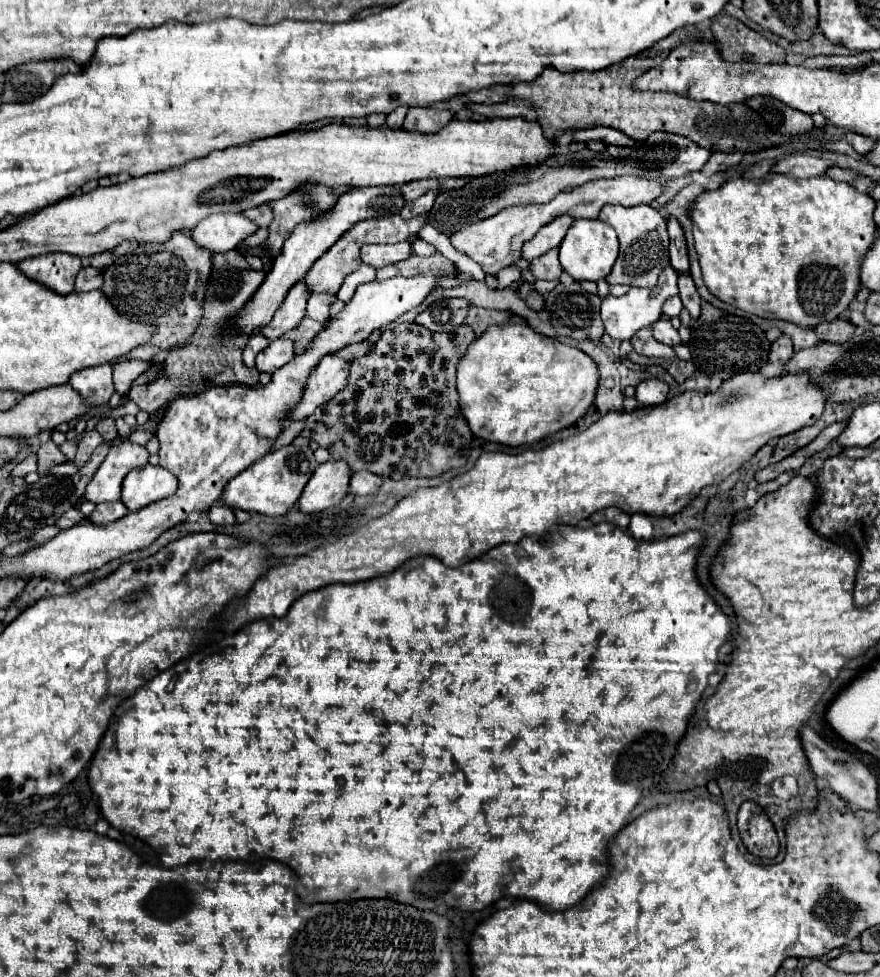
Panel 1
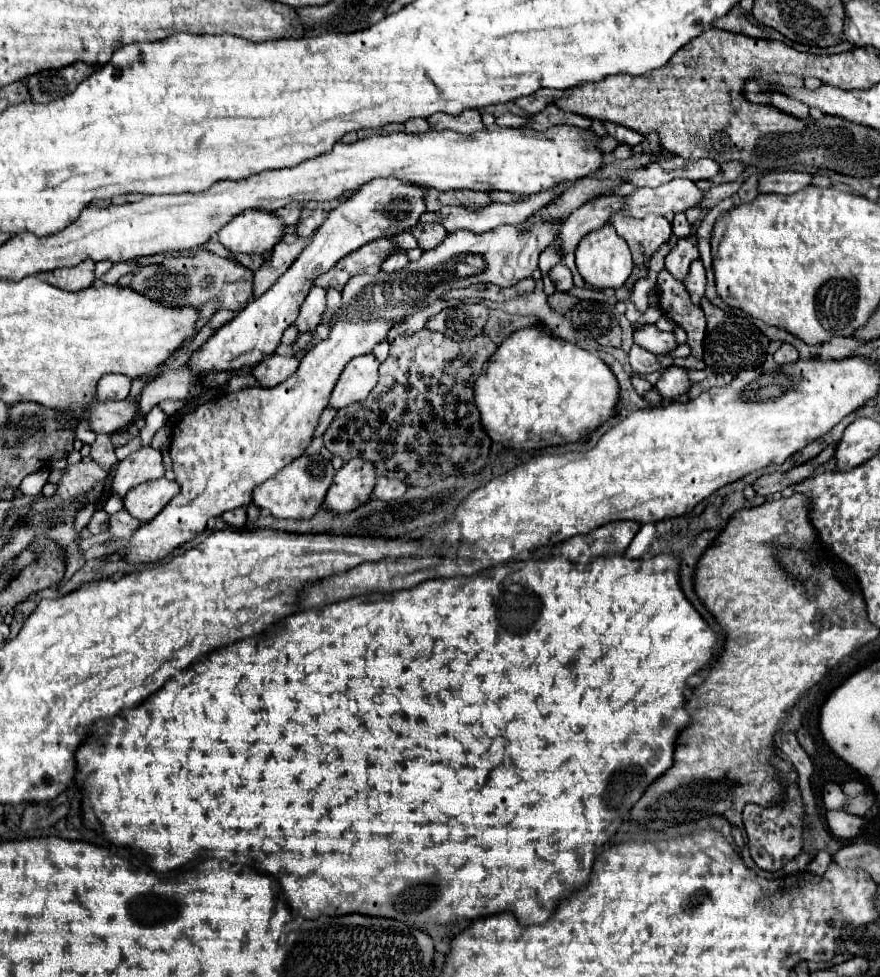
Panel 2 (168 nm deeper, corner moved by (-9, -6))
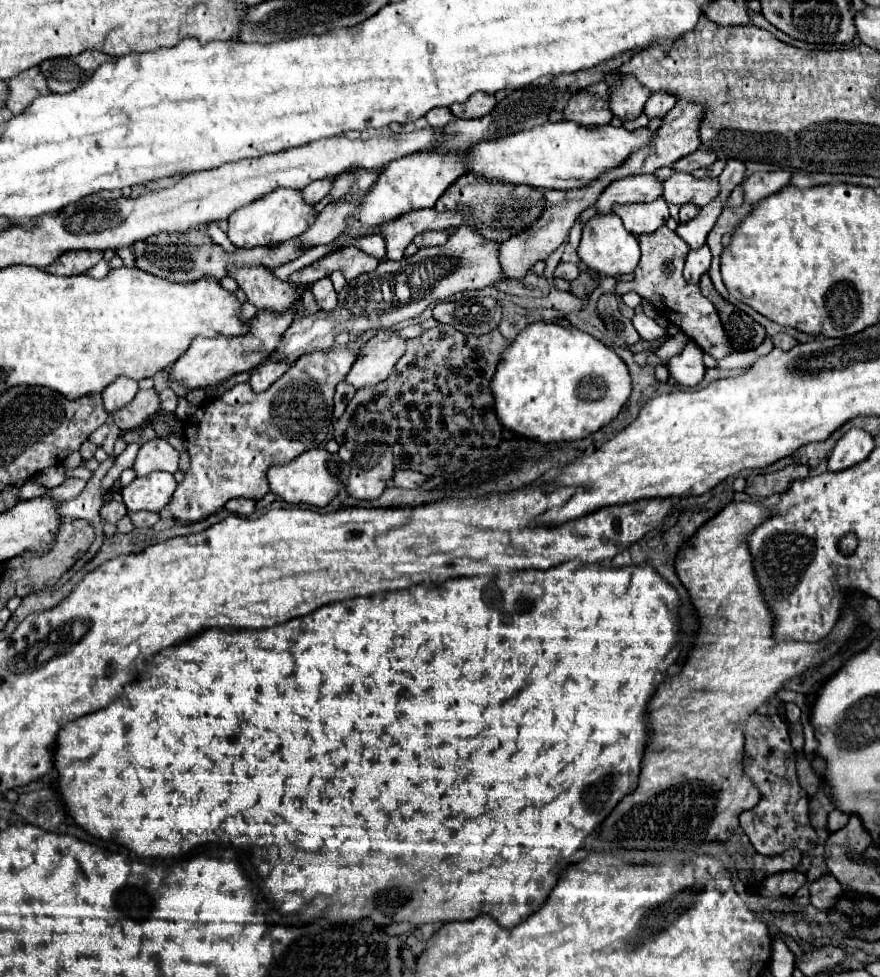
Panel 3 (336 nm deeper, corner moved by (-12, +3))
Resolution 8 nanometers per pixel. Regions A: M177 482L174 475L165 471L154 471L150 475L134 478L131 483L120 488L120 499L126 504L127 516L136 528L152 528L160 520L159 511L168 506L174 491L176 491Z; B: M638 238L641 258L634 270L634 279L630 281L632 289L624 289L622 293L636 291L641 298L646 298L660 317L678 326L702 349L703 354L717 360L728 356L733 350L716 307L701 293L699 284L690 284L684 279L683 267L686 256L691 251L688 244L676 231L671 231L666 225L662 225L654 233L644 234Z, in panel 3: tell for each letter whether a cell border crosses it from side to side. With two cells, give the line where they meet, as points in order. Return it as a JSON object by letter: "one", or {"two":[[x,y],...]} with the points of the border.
{"A":{"two":[[127,511],[149,510],[158,513]]},"B":"one"}

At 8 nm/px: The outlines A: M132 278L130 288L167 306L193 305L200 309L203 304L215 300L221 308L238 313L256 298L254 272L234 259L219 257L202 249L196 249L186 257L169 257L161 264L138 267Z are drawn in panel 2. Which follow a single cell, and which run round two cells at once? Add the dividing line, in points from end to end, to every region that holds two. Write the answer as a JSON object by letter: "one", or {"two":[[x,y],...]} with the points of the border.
{"A":"one"}

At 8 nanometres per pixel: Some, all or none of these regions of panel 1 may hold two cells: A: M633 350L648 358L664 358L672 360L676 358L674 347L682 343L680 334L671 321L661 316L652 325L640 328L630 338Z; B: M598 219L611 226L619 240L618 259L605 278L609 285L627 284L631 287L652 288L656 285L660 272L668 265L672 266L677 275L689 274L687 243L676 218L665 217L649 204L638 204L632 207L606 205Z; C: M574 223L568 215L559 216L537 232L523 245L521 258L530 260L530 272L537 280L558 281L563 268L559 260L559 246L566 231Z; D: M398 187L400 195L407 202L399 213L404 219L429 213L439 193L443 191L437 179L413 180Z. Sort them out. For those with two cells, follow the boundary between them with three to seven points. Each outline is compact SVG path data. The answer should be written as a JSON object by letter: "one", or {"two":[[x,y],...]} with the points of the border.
{"A":{"two":[[652,325],[652,334],[659,341],[673,347]]},"B":{"two":[[667,217],[666,231],[669,264]]},"C":{"two":[[558,248],[551,247],[542,255],[534,257],[530,261]]},"D":{"two":[[440,191],[437,188],[426,190],[407,203]]}}

